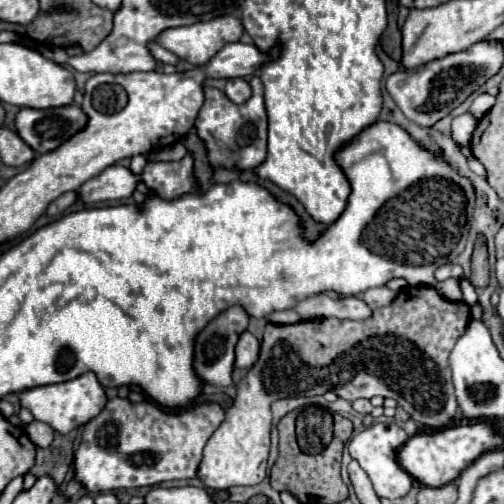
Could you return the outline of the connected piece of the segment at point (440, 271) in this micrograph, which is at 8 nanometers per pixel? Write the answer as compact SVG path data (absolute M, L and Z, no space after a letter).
M445 263L445 265L435 269L435 279L437 281L445 281L449 277L463 277L463 269L455 263Z

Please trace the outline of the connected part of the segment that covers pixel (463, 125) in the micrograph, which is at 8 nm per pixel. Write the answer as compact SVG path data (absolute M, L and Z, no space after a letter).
M463 113L459 117L453 119L453 125L451 125L451 137L453 141L459 145L459 147L467 147L469 141L471 141L471 135L477 127L477 121L473 119L471 113Z

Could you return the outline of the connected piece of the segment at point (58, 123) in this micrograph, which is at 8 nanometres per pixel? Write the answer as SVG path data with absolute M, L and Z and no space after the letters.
M77 105L57 109L21 109L15 119L19 137L39 155L55 151L87 127L87 115Z

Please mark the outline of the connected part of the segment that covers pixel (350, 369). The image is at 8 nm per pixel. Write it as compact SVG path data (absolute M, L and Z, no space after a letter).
M407 287L403 291L399 291L399 295L387 305L387 307L381 307L377 309L371 317L367 317L367 321L347 321L347 319L319 319L319 321L299 321L299 323L293 323L293 325L267 325L265 327L265 335L263 335L263 345L261 345L261 353L259 353L259 359L257 363L251 367L251 371L247 373L247 377L237 385L237 397L235 397L235 403L227 409L227 415L225 415L225 421L217 427L217 431L209 437L205 449L203 449L203 459L199 463L199 469L197 469L197 477L201 479L203 485L207 485L209 489L215 489L215 491L223 491L223 489L229 489L229 487L237 487L237 485L257 485L261 483L265 477L267 477L267 455L269 455L269 429L271 429L271 403L275 399L285 399L285 397L299 397L299 395L323 395L327 391L333 391L337 397L341 399L347 399L347 401L355 401L359 397L365 397L365 399L371 399L375 395L379 397L391 397L395 399L409 415L415 423L423 425L423 427L429 427L429 429L445 429L451 425L451 421L455 419L457 415L457 399L455 399L455 391L453 391L453 383L451 383L451 371L449 371L449 351L453 349L455 341L465 333L467 329L467 323L471 319L471 311L469 311L469 305L463 303L463 301L447 301L443 299L433 287Z

